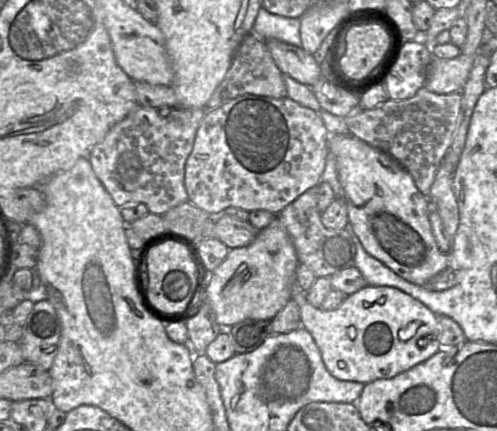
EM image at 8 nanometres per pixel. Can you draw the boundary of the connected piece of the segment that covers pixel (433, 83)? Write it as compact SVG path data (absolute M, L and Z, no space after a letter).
M460 54L453 59L432 59L425 86L436 94L461 92L469 77L476 55Z

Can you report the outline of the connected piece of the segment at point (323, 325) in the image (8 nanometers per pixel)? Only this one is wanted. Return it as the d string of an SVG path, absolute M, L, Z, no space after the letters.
M296 280L291 299L300 308L303 327L313 336L329 373L339 380L368 384L378 379L391 379L426 361L441 349L442 327L438 316L423 303L395 287L367 285L346 296L335 310L312 306L307 301L306 293Z

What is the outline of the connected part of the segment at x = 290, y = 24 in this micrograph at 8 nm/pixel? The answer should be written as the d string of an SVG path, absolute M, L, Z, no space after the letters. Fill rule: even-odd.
M261 7L252 33L264 41L276 39L296 47L301 47L300 26L300 18L275 15Z

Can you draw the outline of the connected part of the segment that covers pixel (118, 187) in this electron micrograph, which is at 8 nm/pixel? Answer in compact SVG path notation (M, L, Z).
M136 106L122 121L115 124L89 155L91 165L105 189L118 207L144 203L149 212L164 215L175 206L189 201L185 187L185 164L192 152L197 130L207 108L173 107L159 110Z

